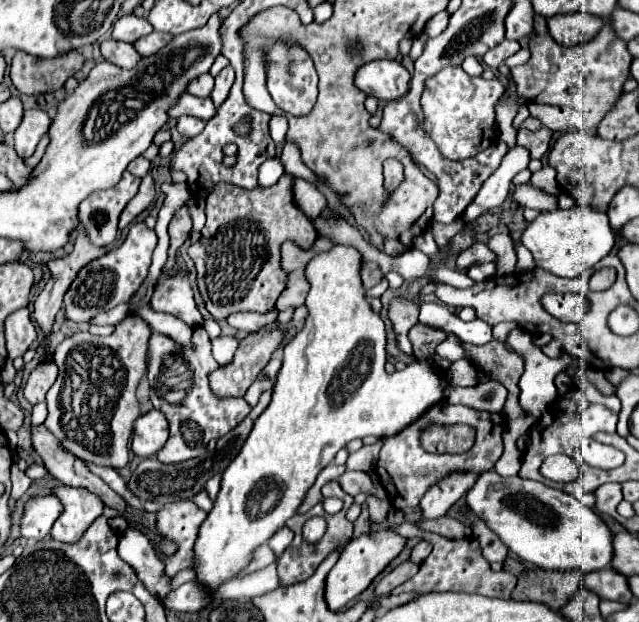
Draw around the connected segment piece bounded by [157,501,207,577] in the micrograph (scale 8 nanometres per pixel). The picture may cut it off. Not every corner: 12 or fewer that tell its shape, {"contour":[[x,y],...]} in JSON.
{"contour":[[193,501],[159,511],[159,531],[179,545],[163,559],[173,577],[193,567],[193,543],[207,511]]}

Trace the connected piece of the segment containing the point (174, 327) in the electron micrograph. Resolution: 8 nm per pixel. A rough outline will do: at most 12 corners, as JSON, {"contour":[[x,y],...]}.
{"contour":[[149,303],[133,309],[151,329],[189,345],[191,329],[169,313],[157,313]]}

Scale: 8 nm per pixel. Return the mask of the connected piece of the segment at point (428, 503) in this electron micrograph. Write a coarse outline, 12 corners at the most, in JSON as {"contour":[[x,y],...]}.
{"contour":[[453,473],[419,503],[423,521],[443,517],[477,475]]}

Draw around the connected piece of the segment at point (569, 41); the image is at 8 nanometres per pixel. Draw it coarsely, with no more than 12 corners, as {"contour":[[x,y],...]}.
{"contour":[[553,15],[549,35],[573,47],[597,35],[595,15]]}

